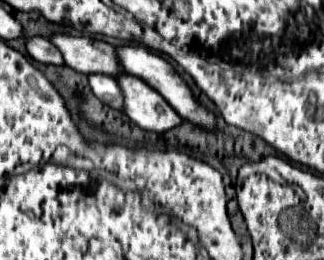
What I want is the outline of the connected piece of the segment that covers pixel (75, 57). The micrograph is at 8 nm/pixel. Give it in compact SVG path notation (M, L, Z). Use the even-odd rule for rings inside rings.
M55 33L49 39L61 51L65 65L83 75L103 71L105 75L115 77L117 73L121 73L119 61L115 59L115 49L105 41L65 33Z

